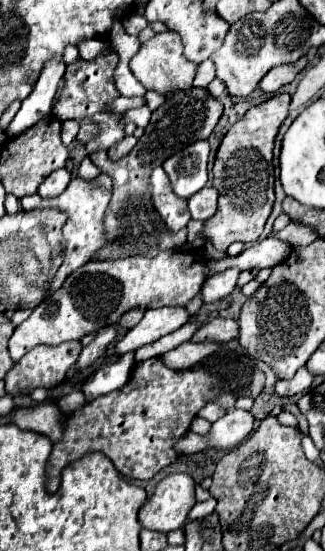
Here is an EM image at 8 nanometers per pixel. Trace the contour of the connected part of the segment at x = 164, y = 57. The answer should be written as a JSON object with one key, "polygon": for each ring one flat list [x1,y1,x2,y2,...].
{"polygon":[[167,30,167,32,155,34,155,38,141,44,139,52,131,58,131,72,147,90,155,90,167,97,193,86,193,78,197,74,197,64,185,58,181,36,173,30]]}

